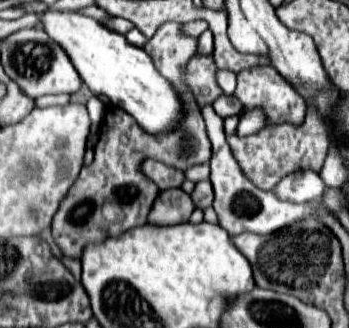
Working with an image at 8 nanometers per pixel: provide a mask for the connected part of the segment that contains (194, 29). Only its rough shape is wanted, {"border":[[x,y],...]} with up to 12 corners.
{"border":[[203,20],[183,24],[181,29],[186,36],[199,37],[208,29]]}

